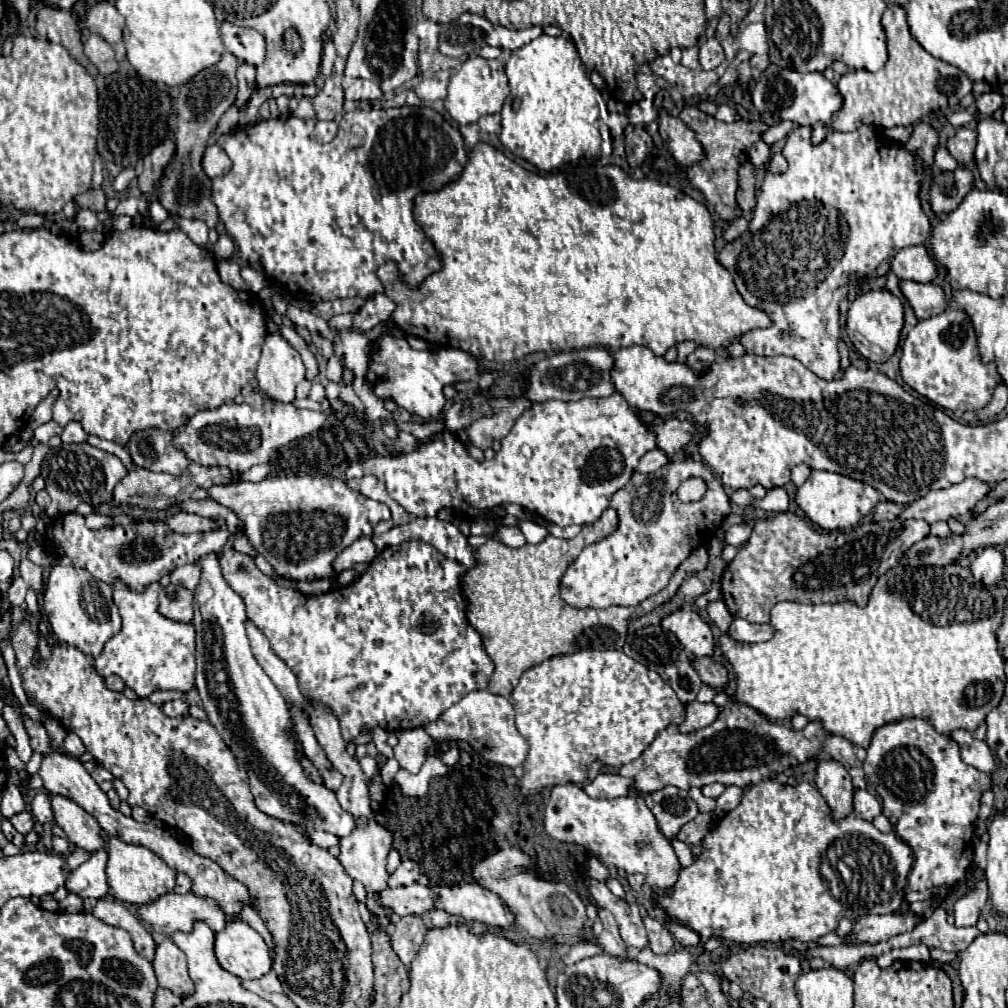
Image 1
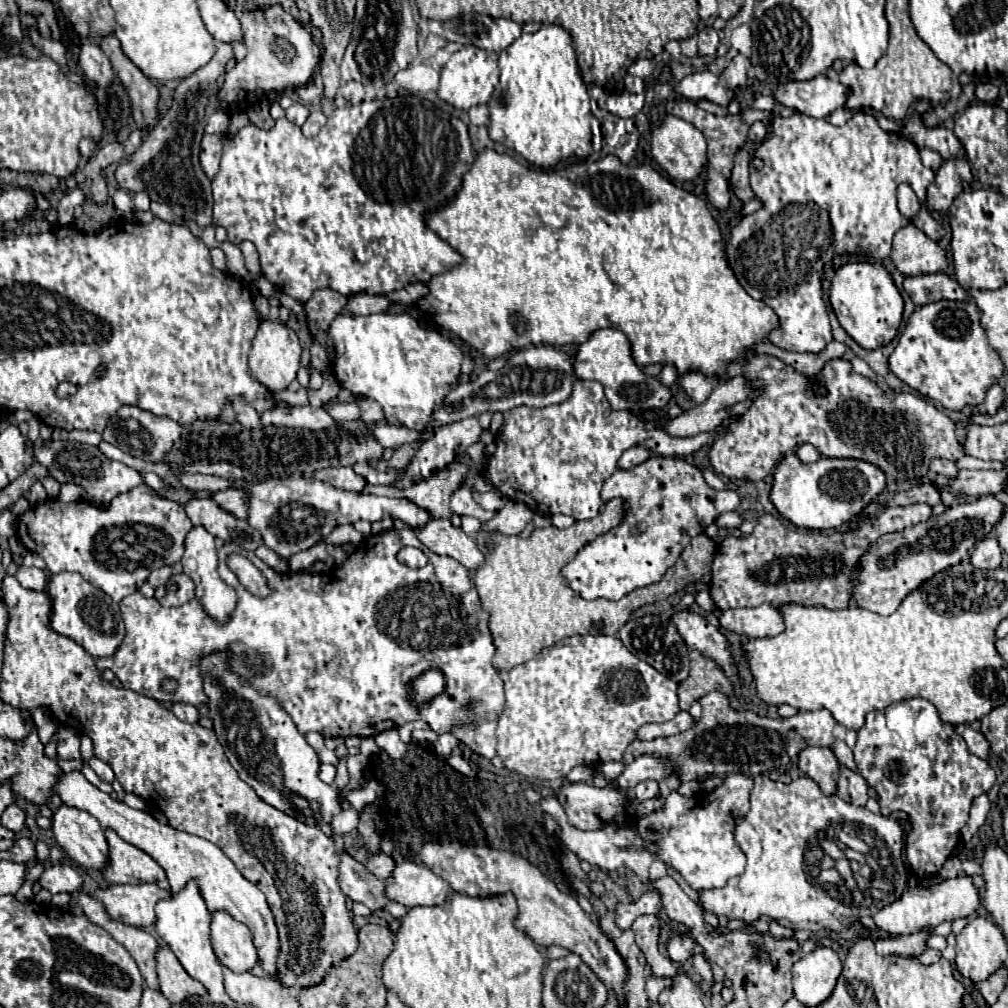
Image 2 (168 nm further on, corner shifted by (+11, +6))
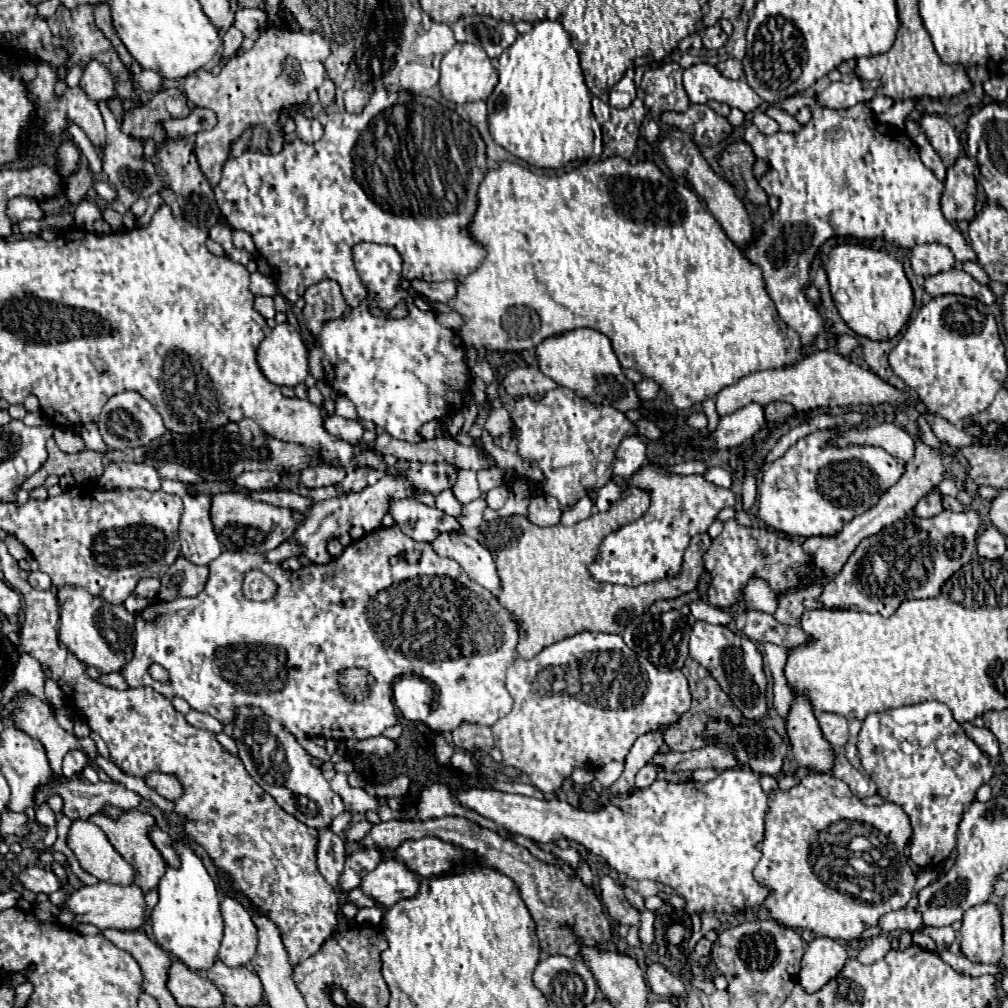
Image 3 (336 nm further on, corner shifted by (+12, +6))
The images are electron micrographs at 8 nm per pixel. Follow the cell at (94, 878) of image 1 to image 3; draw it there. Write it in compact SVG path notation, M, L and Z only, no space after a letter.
M40 865L26 867L24 871L20 871L18 881L22 883L24 889L28 889L32 893L46 893L46 895L50 895L62 887L62 881L52 871L46 871Z

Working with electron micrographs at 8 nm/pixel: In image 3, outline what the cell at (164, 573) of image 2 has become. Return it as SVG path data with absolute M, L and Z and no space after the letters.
M140 579L134 589L134 595L144 599L154 599L158 595L158 589L160 589L160 579Z

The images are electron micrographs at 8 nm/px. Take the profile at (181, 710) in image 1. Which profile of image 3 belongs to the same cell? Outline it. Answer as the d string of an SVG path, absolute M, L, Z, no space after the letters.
M190 711L186 715L186 721L194 727L200 727L200 729L206 729L206 731L212 731L212 733L222 733L224 731L224 725L218 719L214 719L212 715L200 713L200 711Z

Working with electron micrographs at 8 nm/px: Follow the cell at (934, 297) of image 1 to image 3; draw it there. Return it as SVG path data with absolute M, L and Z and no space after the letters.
M950 269L946 273L938 273L938 275L928 277L926 283L924 283L924 289L932 297L954 293L954 295L974 297L974 299L978 299L978 301L982 301L986 305L996 303L996 295L992 293L992 289L988 285L978 283L972 275L964 273L962 269Z

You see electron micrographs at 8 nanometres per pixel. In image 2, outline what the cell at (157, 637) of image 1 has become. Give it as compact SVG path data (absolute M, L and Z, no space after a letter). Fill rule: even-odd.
M405 527L401 531L385 531L367 537L359 543L345 565L331 573L277 573L267 563L255 557L255 553L245 553L239 545L225 543L219 551L219 575L225 583L235 587L239 603L227 625L219 625L207 617L207 613L189 601L181 607L161 607L155 597L147 599L139 591L121 599L119 609L125 623L125 637L113 657L95 659L99 671L111 669L125 689L153 697L163 703L191 703L201 705L207 701L203 695L203 683L199 677L199 659L211 651L231 651L231 667L249 679L261 693L273 695L283 709L291 715L293 723L301 733L317 731L323 737L373 737L385 729L397 729L407 721L425 721L435 733L447 733L455 723L471 723L481 719L497 719L503 711L503 681L491 665L495 653L491 633L487 627L487 613L479 607L479 597L471 581L469 569L447 555L437 555L429 551L415 533ZM417 547L427 555L427 565L421 569L411 569L397 559L399 549ZM227 553L245 555L267 579L273 589L267 597L257 597L249 593L231 569L225 565ZM427 669L439 669L445 675L445 689L431 701L417 705L411 699L411 683L423 675ZM163 679L175 679L177 689L173 693L163 691ZM477 699L473 713L465 711L465 705Z

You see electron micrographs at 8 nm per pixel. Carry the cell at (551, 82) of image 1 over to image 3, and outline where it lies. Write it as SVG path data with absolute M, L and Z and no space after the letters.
M538 21L534 23L532 31L518 35L516 43L500 55L498 75L500 81L488 97L488 123L494 141L508 153L540 169L561 169L572 161L586 161L602 154L601 125L590 107L592 93L584 83L578 53L570 45L570 35L558 21Z

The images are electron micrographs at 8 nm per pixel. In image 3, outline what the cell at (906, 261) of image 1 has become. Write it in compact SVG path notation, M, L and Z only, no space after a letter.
M940 243L930 245L916 245L910 253L910 263L914 273L920 277L930 277L942 271L950 271L956 265L954 253Z

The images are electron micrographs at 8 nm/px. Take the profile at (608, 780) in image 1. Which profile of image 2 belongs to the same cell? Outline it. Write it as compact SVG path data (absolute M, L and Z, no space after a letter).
M643 755L643 757L637 757L631 765L625 765L623 773L619 777L615 777L615 779L595 775L593 785L601 787L601 789L609 787L609 785L615 785L615 787L619 787L623 791L629 791L637 783L647 781L647 779L655 779L655 781L667 779L669 769L671 769L671 765L665 759L655 759L655 757L649 757L649 755Z

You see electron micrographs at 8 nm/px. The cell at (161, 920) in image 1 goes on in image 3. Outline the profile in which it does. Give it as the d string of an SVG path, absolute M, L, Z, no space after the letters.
M100 881L98 885L84 885L72 895L64 899L60 909L74 913L78 923L92 923L100 931L104 929L120 929L120 931L134 931L144 925L144 893L136 885L112 885Z

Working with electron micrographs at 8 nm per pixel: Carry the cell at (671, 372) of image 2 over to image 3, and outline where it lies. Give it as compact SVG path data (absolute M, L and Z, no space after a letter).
M642 379L640 383L636 383L636 393L638 393L638 397L642 401L650 401L650 399L654 399L658 395L658 385L654 381L650 381L650 379Z

